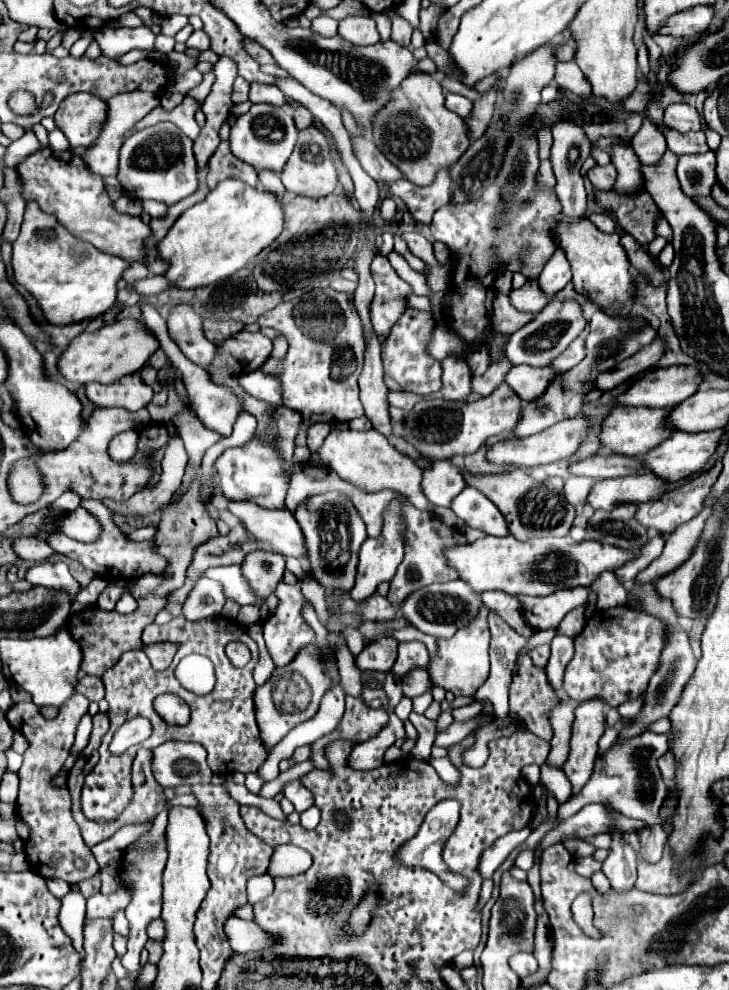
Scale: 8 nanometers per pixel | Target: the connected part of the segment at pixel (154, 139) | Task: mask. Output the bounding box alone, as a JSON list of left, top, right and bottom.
[117,122,199,206]

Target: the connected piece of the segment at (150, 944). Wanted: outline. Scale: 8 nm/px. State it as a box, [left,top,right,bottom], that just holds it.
[145,940,163,964]

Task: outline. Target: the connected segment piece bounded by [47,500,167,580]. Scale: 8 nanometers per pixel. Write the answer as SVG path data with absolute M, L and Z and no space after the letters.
M83 500L81 506L85 506L91 514L97 516L97 520L101 522L101 538L93 544L79 544L67 536L61 536L58 531L53 532L47 542L53 550L69 556L71 560L79 560L85 568L105 576L105 578L121 578L121 580L129 580L129 578L135 578L135 576L141 576L141 574L157 574L157 576L163 576L165 568L167 568L167 560L157 554L155 550L155 542L153 540L147 540L147 542L133 542L129 540L121 530L119 526L113 522L113 514L109 514L109 508L103 506L99 500Z

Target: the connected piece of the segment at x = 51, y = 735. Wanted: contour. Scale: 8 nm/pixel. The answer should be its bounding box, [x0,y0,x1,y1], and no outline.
[7,694,101,884]

